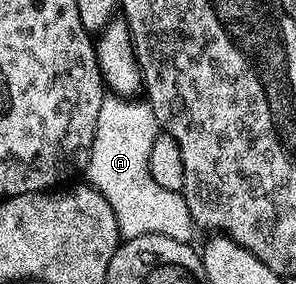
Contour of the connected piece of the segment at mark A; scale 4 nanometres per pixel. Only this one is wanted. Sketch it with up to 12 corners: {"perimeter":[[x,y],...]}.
{"perimeter":[[106,94],[84,178],[122,240],[192,244],[184,194],[149,172],[159,131],[140,98]]}

